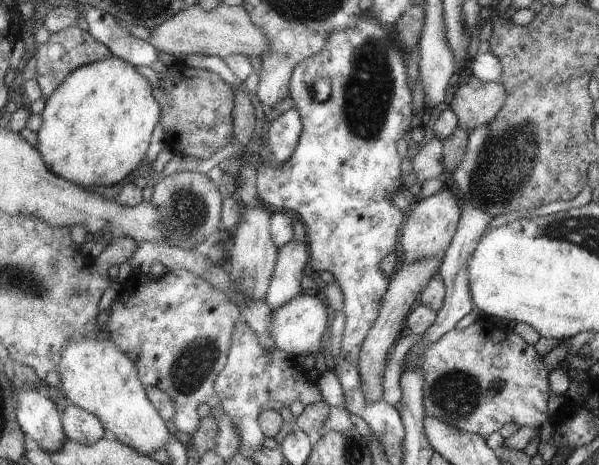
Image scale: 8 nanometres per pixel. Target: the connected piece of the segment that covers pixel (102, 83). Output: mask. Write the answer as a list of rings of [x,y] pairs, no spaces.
[[[111,55],[101,62],[76,68],[46,100],[42,125],[37,133],[36,149],[53,174],[77,186],[95,190],[97,186],[113,186],[129,182],[133,174],[145,166],[149,150],[153,150],[153,134],[161,126],[161,99],[155,96],[153,82],[139,74],[132,64]]]

